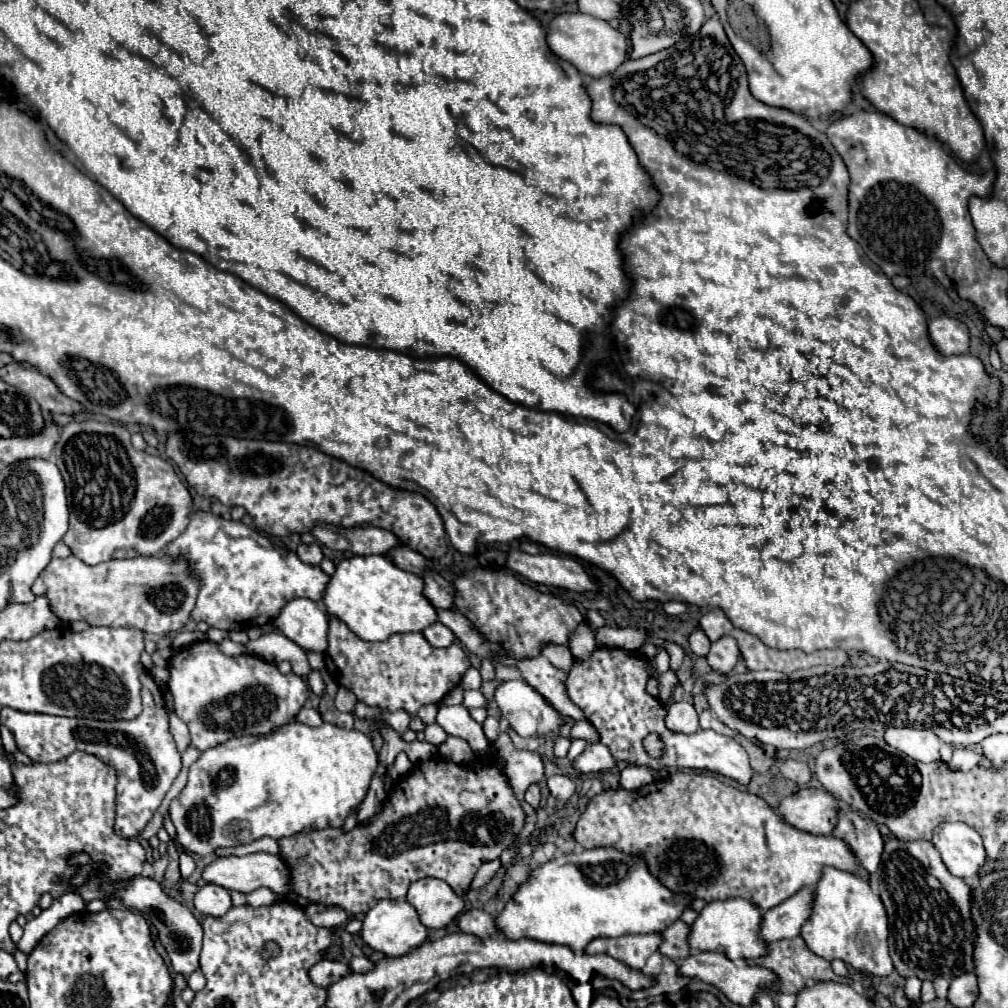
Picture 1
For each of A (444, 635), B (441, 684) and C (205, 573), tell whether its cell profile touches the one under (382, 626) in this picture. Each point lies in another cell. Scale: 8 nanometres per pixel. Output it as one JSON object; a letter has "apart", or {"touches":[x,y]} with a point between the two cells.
{"A":{"touches":[429,625]},"B":{"touches":[368,640]},"C":{"touches":[325,587]}}

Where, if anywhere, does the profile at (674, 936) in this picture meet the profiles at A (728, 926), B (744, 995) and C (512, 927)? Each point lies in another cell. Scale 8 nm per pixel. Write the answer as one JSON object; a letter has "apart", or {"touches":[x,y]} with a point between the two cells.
{"A":{"touches":[687,938]},"B":{"touches":[684,958]},"C":{"touches":[668,924]}}

